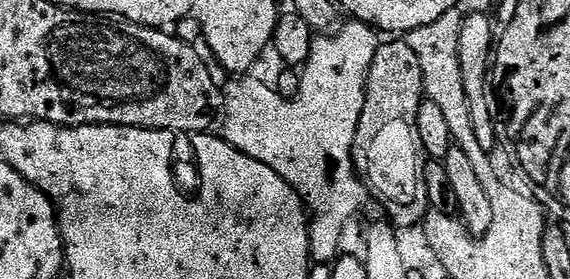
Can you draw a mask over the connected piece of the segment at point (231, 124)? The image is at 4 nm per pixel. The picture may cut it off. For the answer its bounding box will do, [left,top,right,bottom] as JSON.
[222,22,382,225]

